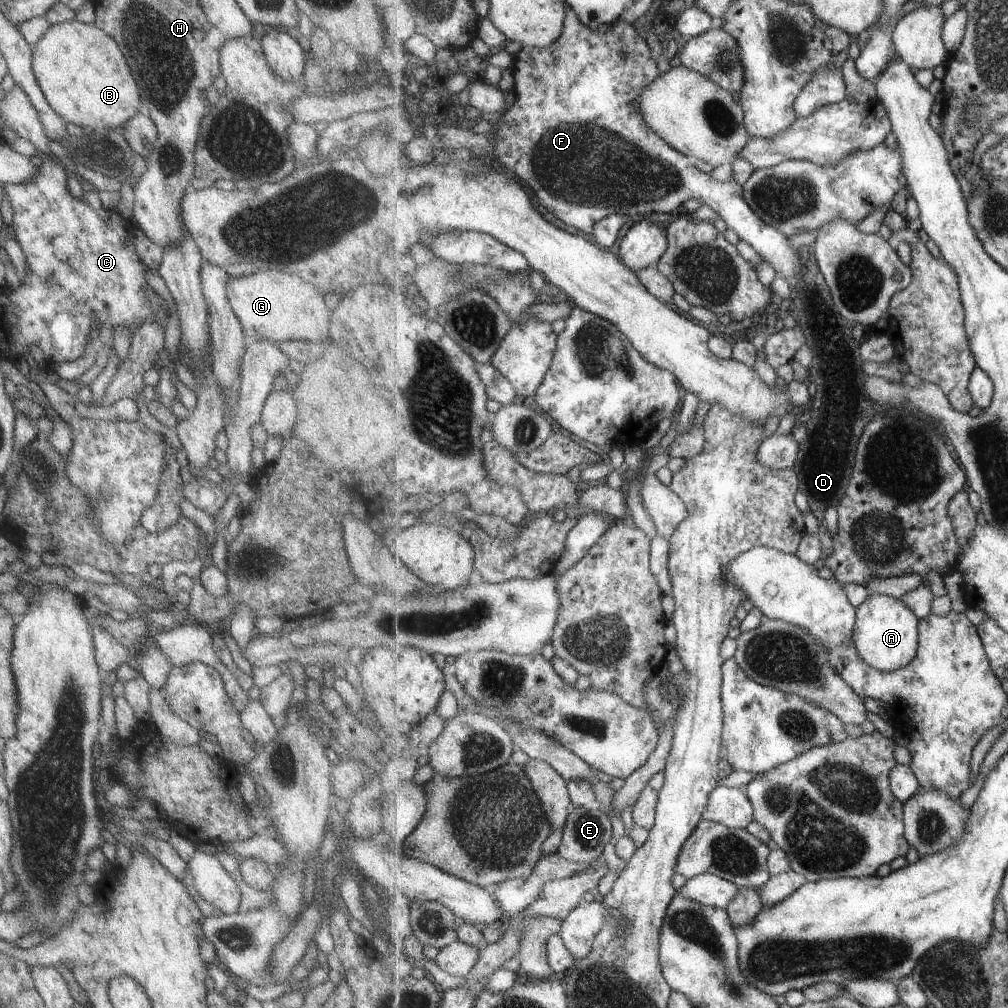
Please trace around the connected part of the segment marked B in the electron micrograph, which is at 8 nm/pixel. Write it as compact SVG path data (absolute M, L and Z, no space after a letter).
M67 20L49 24L31 48L31 72L47 105L65 123L82 128L119 131L140 107L137 84L117 44L92 23Z

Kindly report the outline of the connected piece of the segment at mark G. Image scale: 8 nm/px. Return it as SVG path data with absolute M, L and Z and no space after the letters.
M256 269L253 274L228 277L227 302L242 329L244 341L248 344L255 340L271 343L285 340L321 342L327 338L327 322L330 308L324 298L307 282L299 280L281 270Z

